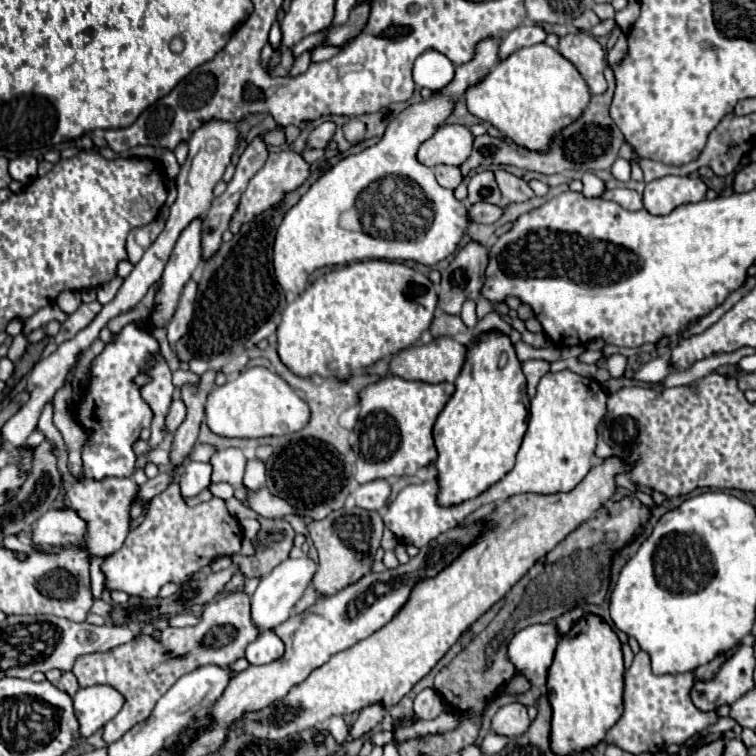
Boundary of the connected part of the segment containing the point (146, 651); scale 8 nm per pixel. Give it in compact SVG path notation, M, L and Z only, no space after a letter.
M230 592L222 598L204 606L200 622L196 626L186 628L164 628L160 632L160 640L154 636L138 636L136 640L116 646L108 652L92 652L88 656L78 656L72 668L78 678L80 688L88 688L94 684L110 684L116 686L124 696L124 708L104 726L102 738L106 744L116 742L124 736L134 724L146 720L154 710L156 702L168 692L168 688L184 674L206 666L218 664L228 666L234 660L244 656L246 646L256 640L258 628L250 620L250 598L246 592Z

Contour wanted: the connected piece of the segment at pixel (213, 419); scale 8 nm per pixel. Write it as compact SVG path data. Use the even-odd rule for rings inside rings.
M256 366L248 368L226 384L216 386L208 394L206 402L206 424L214 434L230 438L260 438L260 436L282 436L302 430L310 420L308 404L272 370Z

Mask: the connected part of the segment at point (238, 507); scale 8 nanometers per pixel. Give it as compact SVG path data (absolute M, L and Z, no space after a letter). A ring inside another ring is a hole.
M230 498L226 506L230 512L236 512L236 514L252 514L260 522L260 532L252 540L254 554L252 556L242 556L242 554L230 556L230 560L240 566L240 572L246 574L246 578L266 576L268 572L272 572L272 568L276 568L280 562L284 562L290 556L296 532L284 518L268 520L264 516L256 516L252 508L244 506L236 498Z

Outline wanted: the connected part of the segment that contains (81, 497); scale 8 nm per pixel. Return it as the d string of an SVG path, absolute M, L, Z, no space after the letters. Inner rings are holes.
M58 460L58 468L64 476L64 484L68 488L68 506L76 512L80 512L80 516L84 516L84 522L88 524L86 534L82 536L80 542L76 542L78 548L84 548L88 552L88 560L98 558L98 556L110 556L112 552L116 552L126 534L128 534L128 524L130 524L130 506L134 502L134 498L138 496L138 484L130 478L106 478L106 480L82 480L76 482L68 470L64 460Z

